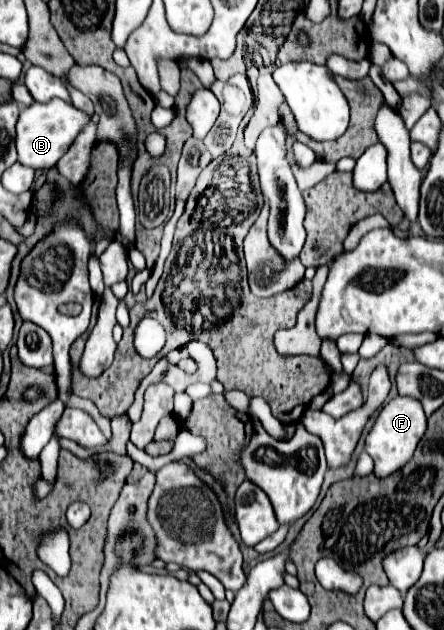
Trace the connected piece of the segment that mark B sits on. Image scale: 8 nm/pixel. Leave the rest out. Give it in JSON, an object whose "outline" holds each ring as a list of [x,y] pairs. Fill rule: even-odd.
{"outline":[[[59,98],[47,102],[47,104],[31,104],[21,110],[17,120],[17,162],[23,166],[31,166],[35,170],[49,170],[57,164],[57,160],[69,150],[75,136],[81,132],[81,128],[89,122],[89,116],[77,110],[73,104],[67,104]]]}

